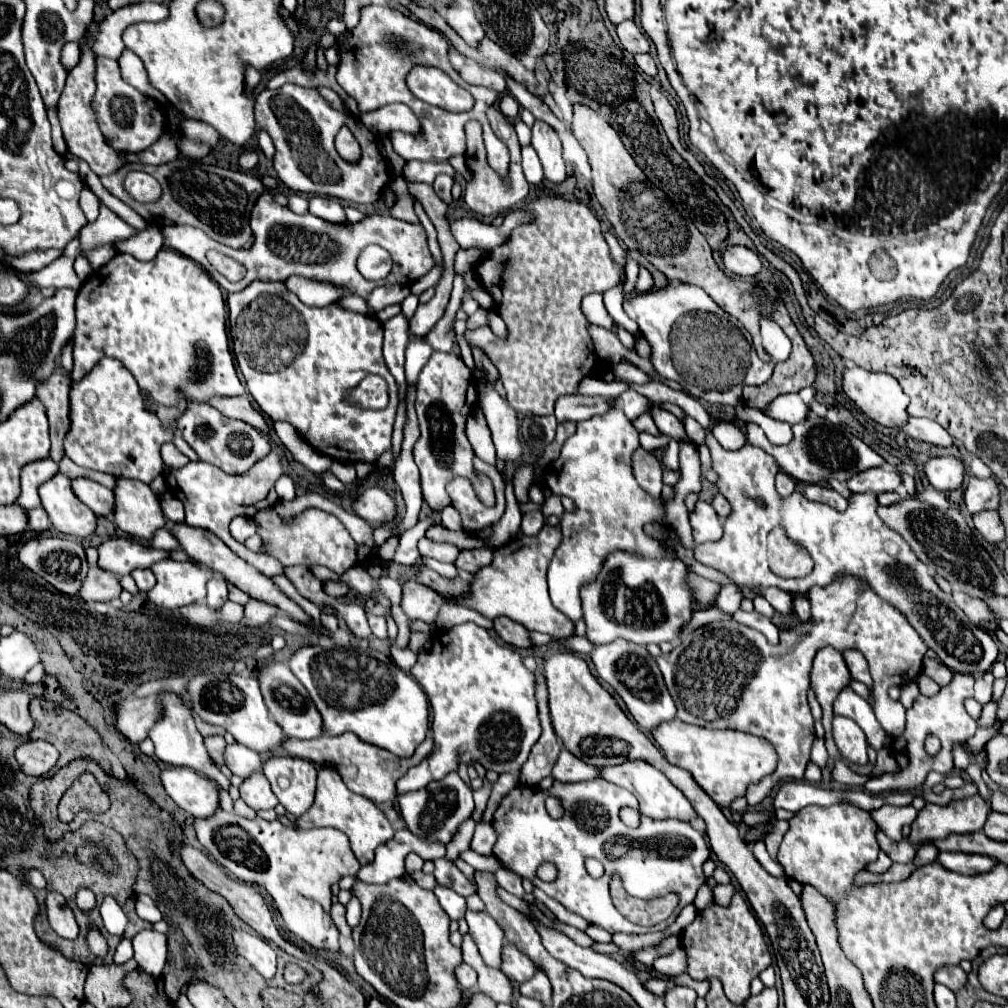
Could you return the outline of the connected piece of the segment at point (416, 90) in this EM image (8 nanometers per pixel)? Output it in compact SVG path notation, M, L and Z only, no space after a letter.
M415 65L411 73L407 73L407 87L417 99L451 113L467 112L473 107L471 93L453 83L451 77L437 67Z

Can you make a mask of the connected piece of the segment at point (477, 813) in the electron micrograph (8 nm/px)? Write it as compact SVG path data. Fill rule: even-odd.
M485 781L485 785L483 785L481 789L473 791L473 797L475 797L475 811L473 811L473 817L471 817L471 819L473 819L475 823L479 823L481 817L483 817L483 811L485 811L485 805L487 805L487 799L489 799L489 793L491 793L491 787L493 787L493 783Z

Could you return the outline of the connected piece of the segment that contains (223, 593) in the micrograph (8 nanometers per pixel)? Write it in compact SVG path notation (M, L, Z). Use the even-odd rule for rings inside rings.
M211 581L211 585L209 585L211 589L213 589L213 593L211 593L211 597L209 597L209 593L207 593L207 603L209 603L209 607L213 605L223 605L223 601L227 601L227 585L223 583L223 581Z

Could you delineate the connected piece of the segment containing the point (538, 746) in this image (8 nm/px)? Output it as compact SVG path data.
M541 669L535 671L537 675L537 699L539 699L539 717L541 717L541 727L543 733L539 737L539 741L533 745L531 755L527 759L527 763L521 769L521 777L519 781L523 785L531 785L535 787L543 777L551 775L551 769L557 761L557 755L561 751L557 735L551 727L551 719L549 719L549 707L547 707L547 687L545 687L545 679Z

